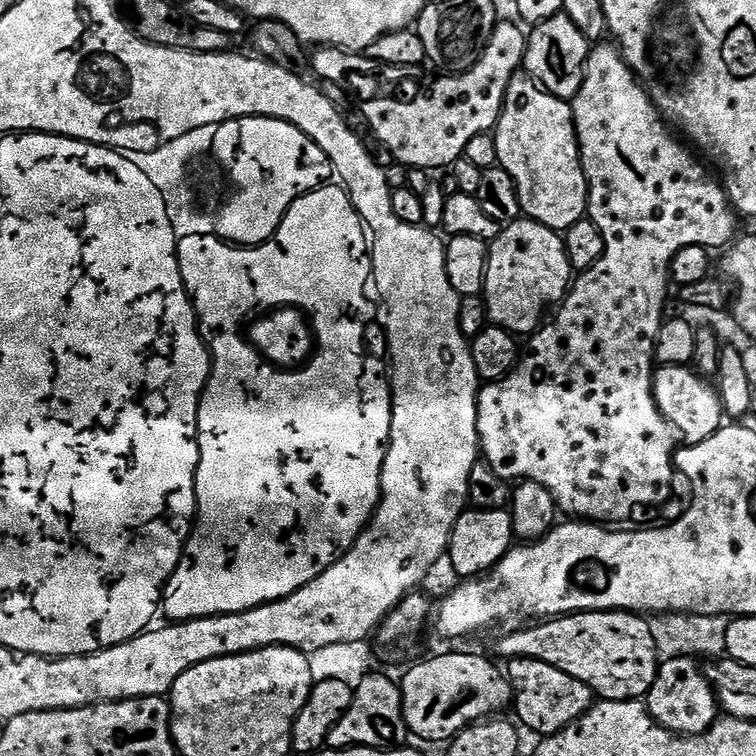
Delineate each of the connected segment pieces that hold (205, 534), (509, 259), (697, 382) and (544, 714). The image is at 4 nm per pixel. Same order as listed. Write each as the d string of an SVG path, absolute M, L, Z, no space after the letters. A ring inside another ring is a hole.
M329 182L323 188L315 188L310 194L306 194L302 198L298 198L294 202L294 206L290 206L290 210L286 214L286 218L282 218L280 229L276 232L271 240L266 241L260 248L260 252L228 252L226 248L220 248L215 245L214 240L184 240L184 244L180 244L180 273L182 274L182 282L186 286L188 296L192 299L192 307L196 310L196 323L200 326L200 334L204 337L205 344L212 354L212 372L208 375L208 384L204 387L204 394L200 397L200 413L198 414L197 433L200 437L200 461L198 462L198 470L196 471L196 519L192 535L188 537L187 544L184 545L184 553L178 562L178 566L174 570L174 574L168 580L168 585L164 587L162 597L163 611L171 617L174 622L183 622L185 620L201 620L207 616L229 616L235 612L245 612L251 608L257 608L263 604L272 604L276 600L285 600L290 594L294 594L298 590L302 590L302 586L306 586L310 582L314 582L314 578L318 578L330 566L334 566L334 562L338 562L344 555L351 550L356 544L356 540L360 537L360 533L368 527L368 523L372 520L373 514L376 512L377 506L380 504L380 479L384 474L384 463L388 454L388 439L392 437L392 385L389 377L386 375L386 368L379 364L372 356L364 353L366 341L361 337L361 324L369 318L368 304L364 303L363 287L365 276L368 276L368 270L372 266L372 254L370 251L370 236L366 231L364 224L357 218L356 211L352 205L352 199L348 197L348 193L344 191L339 183ZM277 309L297 309L310 317L311 327L314 329L314 340L317 345L324 344L324 352L317 351L311 357L310 362L304 364L299 370L281 370L275 364L271 364L261 355L259 349L253 347L247 339L244 340L236 333L236 328L240 328L255 312L263 313L265 310Z
M527 218L516 220L507 225L501 231L500 236L490 244L488 273L482 293L482 301L484 300L485 306L488 307L488 316L492 319L489 321L495 327L505 328L517 337L531 337L541 327L542 321L545 319L545 317L543 318L544 311L563 301L573 280L574 269L564 249L561 233Z
M660 366L655 369L652 396L658 410L672 423L685 445L706 442L725 423L726 413L720 393L707 379L688 366Z
M513 660L507 665L506 675L512 686L512 695L514 697L514 709L516 708L515 719L521 725L525 724L532 732L537 732L537 737L556 736L564 729L571 727L577 720L586 716L594 705L594 693L582 682L570 678L570 674L562 674L558 666L549 666L546 662L537 660Z

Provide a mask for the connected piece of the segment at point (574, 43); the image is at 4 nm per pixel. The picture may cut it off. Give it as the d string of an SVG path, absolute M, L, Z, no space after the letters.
M561 14L535 25L527 37L527 42L523 71L551 96L571 102L582 86L584 70L588 67L590 41L584 37L582 30L578 30L578 26L574 26L568 16Z

